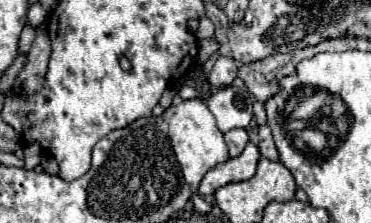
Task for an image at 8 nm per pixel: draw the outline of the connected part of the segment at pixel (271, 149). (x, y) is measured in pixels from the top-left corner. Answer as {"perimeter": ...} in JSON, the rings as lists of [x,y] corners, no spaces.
{"perimeter":[[[265,125],[265,127],[259,127],[259,151],[265,159],[269,161],[279,161],[279,153],[277,153],[277,147],[273,143],[273,135],[271,135],[271,129]]]}

